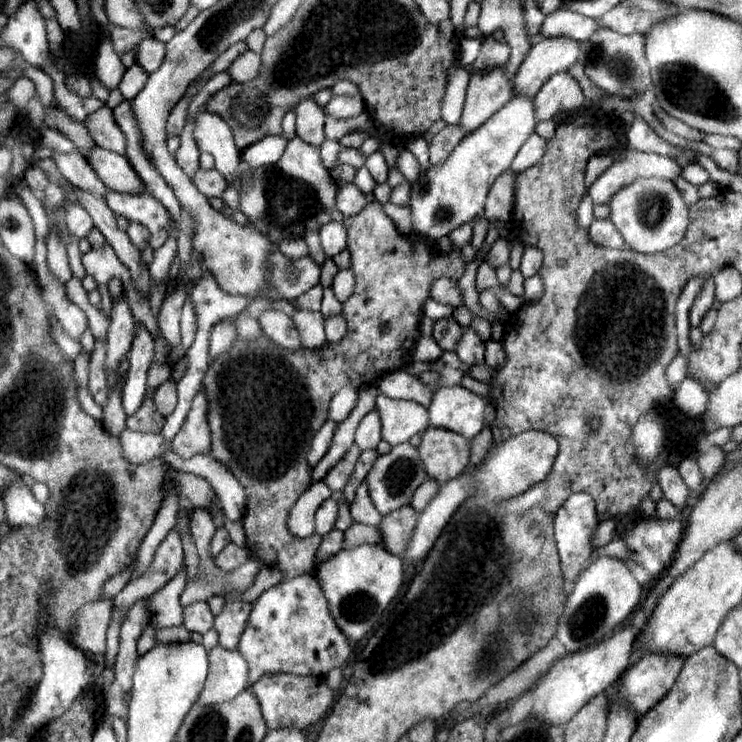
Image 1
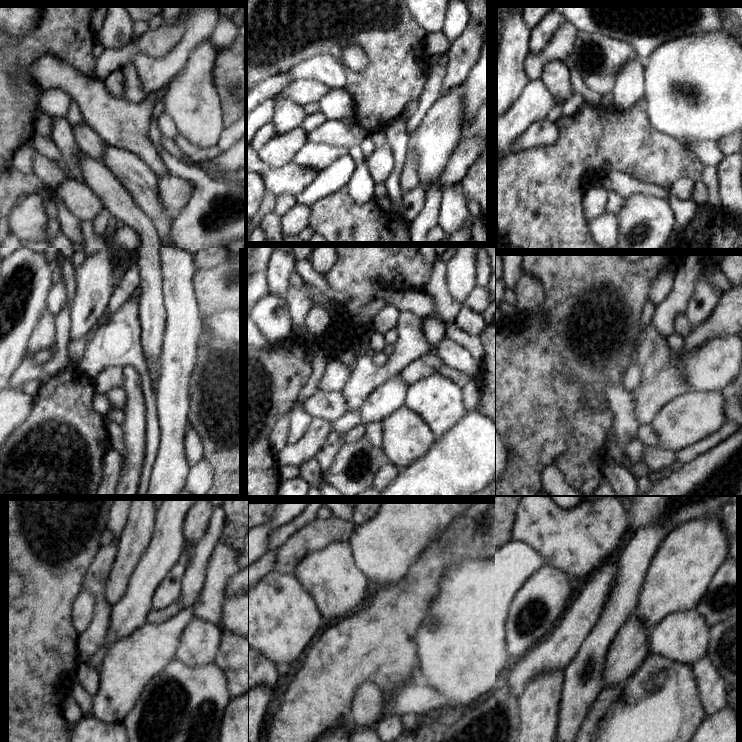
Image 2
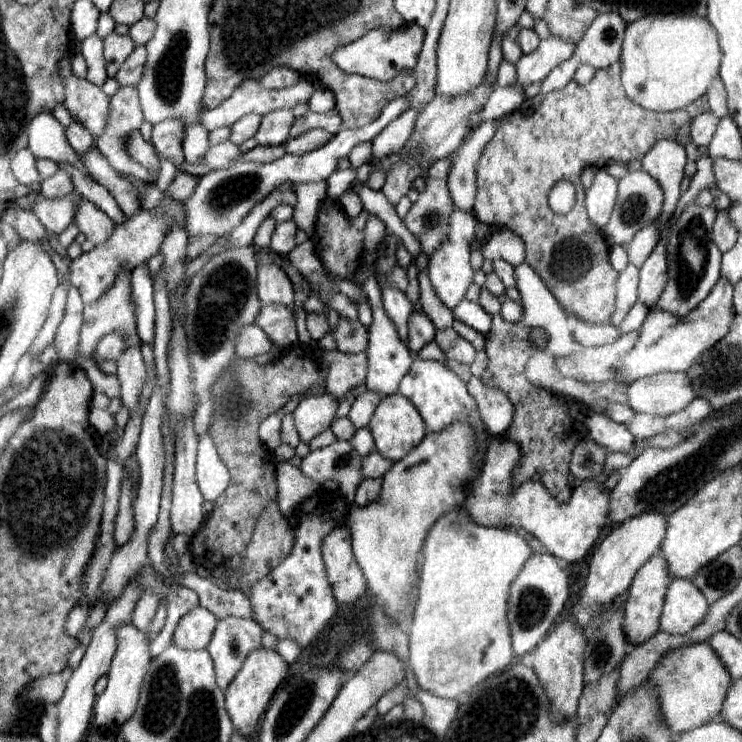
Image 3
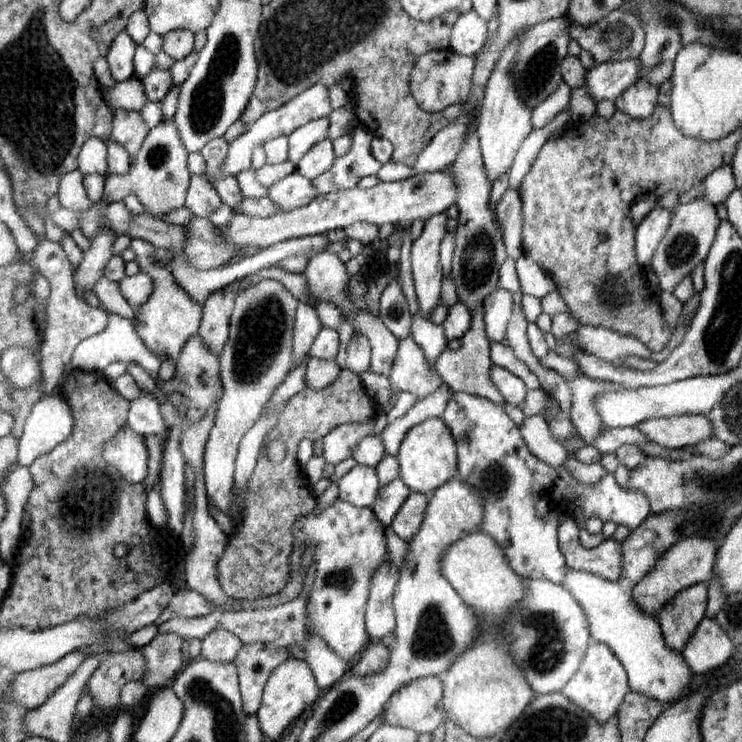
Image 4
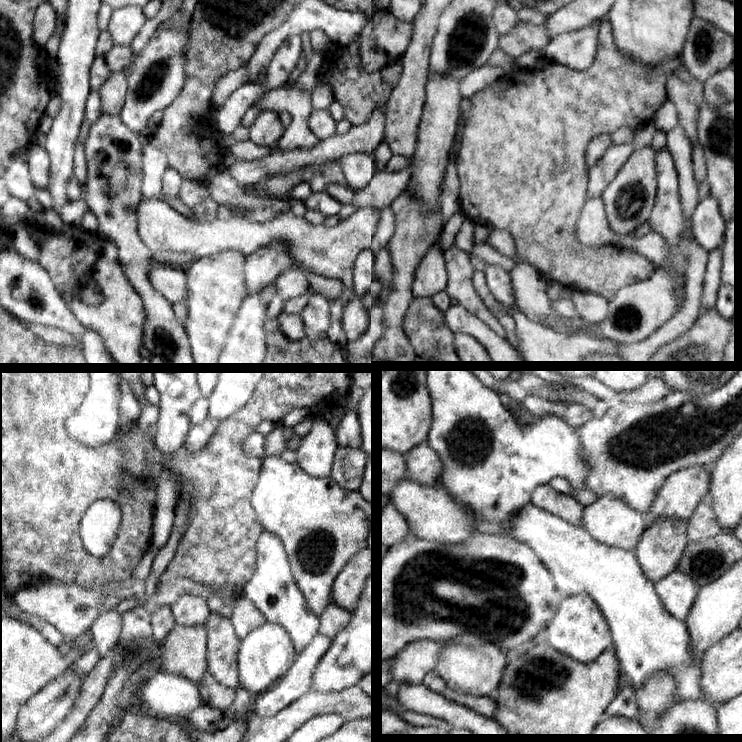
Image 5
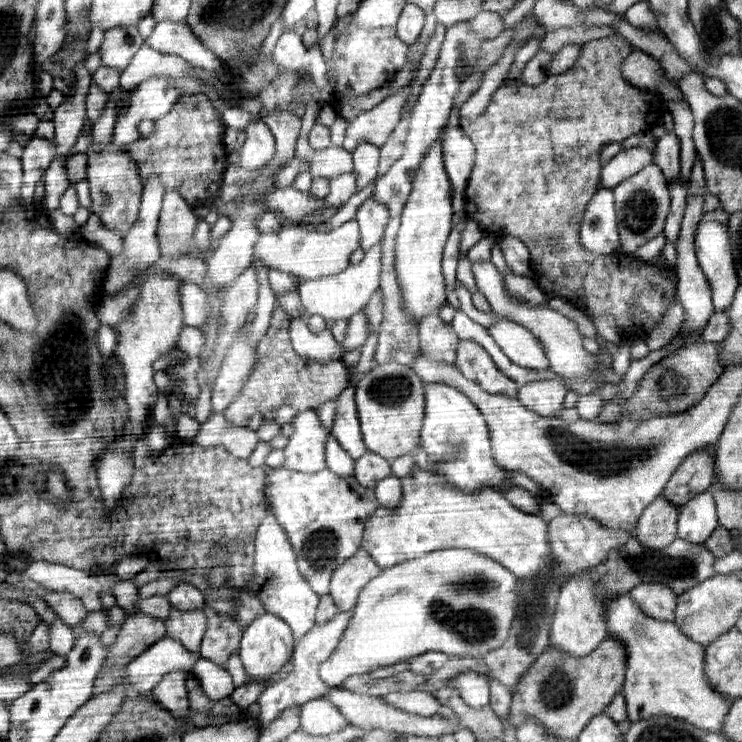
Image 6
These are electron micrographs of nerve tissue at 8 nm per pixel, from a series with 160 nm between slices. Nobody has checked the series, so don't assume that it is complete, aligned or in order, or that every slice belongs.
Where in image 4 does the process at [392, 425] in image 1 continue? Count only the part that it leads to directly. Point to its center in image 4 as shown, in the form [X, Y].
[412, 373]

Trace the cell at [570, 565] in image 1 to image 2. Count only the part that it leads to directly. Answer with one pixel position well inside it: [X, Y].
[577, 541]

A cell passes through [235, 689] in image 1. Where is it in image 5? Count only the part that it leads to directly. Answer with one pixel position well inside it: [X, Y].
[190, 611]

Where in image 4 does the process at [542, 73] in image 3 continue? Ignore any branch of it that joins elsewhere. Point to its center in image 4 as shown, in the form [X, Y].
[606, 82]

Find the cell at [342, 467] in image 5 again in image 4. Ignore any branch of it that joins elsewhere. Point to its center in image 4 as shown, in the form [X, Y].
[391, 499]

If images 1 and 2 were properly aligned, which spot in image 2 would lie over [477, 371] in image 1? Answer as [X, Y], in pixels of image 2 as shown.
[452, 359]

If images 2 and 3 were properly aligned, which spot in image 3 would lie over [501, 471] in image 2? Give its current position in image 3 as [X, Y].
[497, 451]

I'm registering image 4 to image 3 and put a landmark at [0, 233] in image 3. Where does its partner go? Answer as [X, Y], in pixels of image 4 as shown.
[44, 250]

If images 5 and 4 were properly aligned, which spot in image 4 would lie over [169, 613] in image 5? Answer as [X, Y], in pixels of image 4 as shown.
[198, 634]

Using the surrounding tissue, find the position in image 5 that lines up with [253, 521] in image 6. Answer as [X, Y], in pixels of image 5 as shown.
[255, 522]

